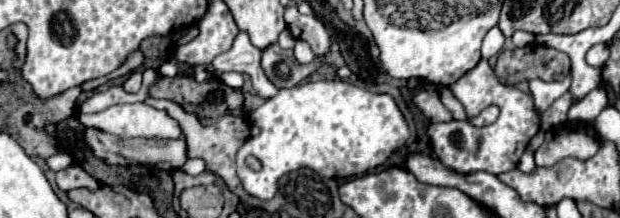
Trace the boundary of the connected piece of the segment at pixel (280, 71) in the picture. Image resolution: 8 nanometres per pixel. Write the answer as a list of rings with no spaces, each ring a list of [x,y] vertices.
[[[271,44],[263,52],[261,66],[263,66],[265,76],[277,88],[293,88],[301,80],[305,80],[309,74],[313,74],[315,70],[319,70],[323,66],[323,58],[319,56],[315,62],[303,66],[303,64],[299,64],[295,60],[295,56],[293,56],[291,50],[283,50],[279,44]]]

